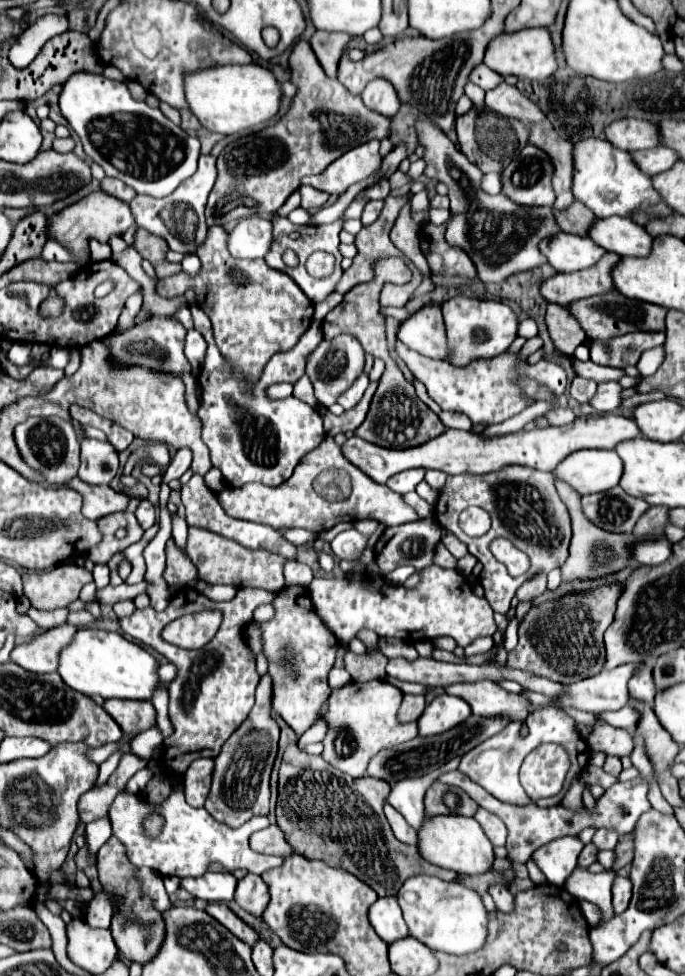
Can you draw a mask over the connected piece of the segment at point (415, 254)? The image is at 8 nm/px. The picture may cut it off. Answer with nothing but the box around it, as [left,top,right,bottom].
[392,203,430,277]

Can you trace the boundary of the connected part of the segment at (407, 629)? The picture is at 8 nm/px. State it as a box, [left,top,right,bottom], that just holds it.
[328,565,496,647]

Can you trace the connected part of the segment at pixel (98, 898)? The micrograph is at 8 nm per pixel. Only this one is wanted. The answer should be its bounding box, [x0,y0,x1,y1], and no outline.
[86,895,112,929]

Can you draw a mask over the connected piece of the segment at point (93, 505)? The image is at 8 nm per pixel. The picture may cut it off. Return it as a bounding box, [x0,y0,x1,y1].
[70,481,130,521]

